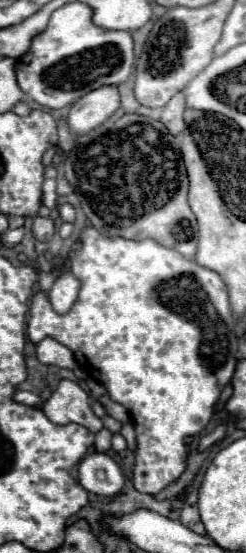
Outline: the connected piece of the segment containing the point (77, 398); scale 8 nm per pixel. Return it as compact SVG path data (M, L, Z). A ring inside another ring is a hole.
M63 379L59 382L57 390L41 408L45 416L55 424L81 424L93 434L103 428L103 420L97 418L91 410L91 400L87 392L73 380Z

